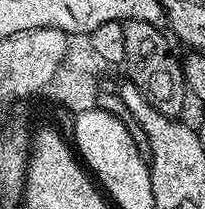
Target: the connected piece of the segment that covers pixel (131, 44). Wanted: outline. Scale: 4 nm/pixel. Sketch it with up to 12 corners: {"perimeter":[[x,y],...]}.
{"perimeter":[[123,23],[124,78],[159,113],[180,116],[187,88],[170,36]]}

